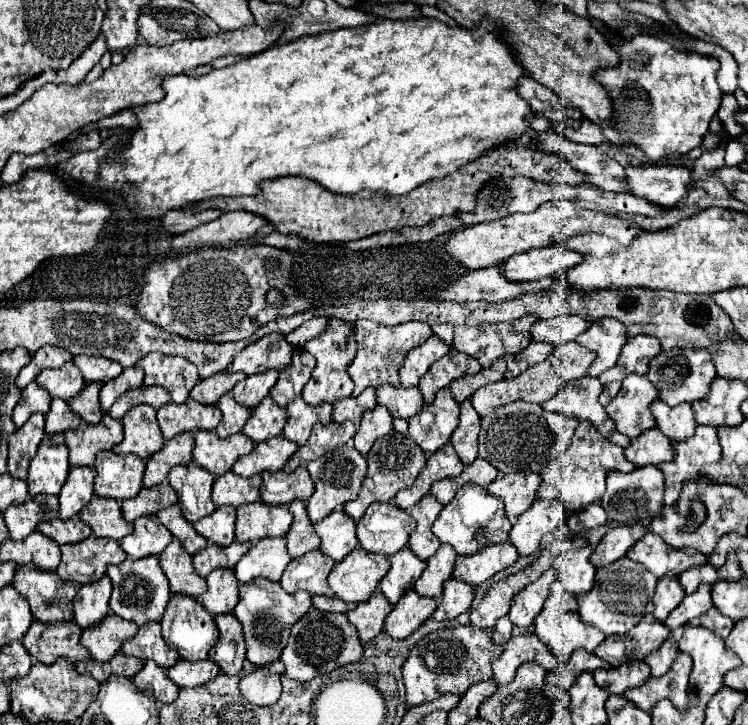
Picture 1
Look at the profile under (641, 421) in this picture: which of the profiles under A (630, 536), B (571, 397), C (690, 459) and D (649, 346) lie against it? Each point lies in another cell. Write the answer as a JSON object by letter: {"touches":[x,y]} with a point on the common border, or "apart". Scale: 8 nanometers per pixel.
{"A":"apart","B":{"touches":[615,424]},"C":"apart","D":{"touches":[636,374]}}

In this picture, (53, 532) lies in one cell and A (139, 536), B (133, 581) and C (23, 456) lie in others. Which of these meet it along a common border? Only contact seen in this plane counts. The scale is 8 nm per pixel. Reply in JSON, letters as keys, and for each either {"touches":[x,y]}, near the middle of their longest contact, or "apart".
{"A":"apart","B":"apart","C":"apart"}

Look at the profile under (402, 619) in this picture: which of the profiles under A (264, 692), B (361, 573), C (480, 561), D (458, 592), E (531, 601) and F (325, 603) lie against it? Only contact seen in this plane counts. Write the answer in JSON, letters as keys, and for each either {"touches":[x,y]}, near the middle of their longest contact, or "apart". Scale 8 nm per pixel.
{"A":"apart","B":"apart","C":"apart","D":{"touches":[435,608]},"E":"apart","F":"apart"}

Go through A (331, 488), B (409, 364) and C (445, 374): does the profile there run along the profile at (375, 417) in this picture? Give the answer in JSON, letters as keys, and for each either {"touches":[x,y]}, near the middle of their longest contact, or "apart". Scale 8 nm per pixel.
{"A":{"touches":[357,449]},"B":"apart","C":"apart"}

